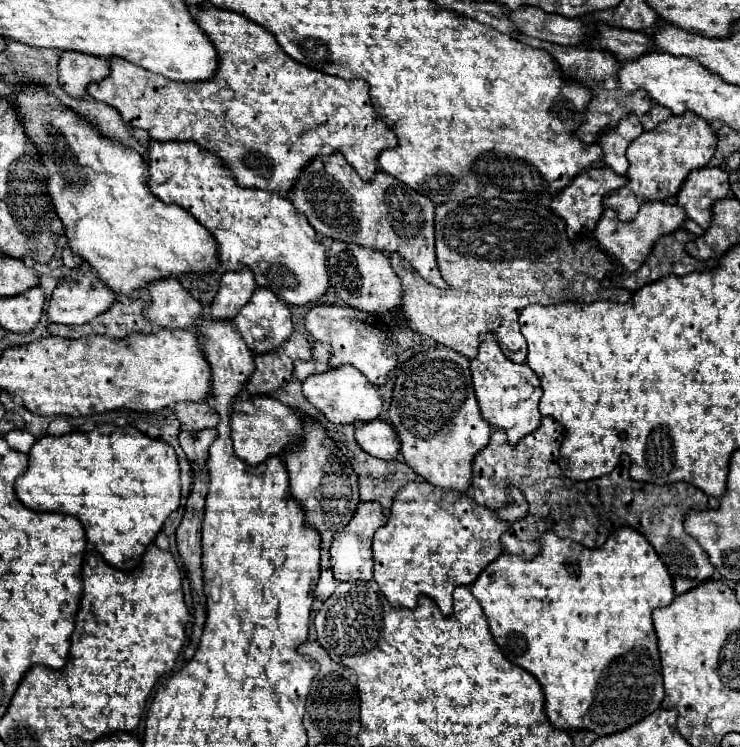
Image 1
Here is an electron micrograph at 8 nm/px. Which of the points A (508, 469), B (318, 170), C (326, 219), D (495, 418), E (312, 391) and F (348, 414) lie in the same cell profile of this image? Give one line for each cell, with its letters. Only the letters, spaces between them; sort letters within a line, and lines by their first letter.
A
B C
D
E F

